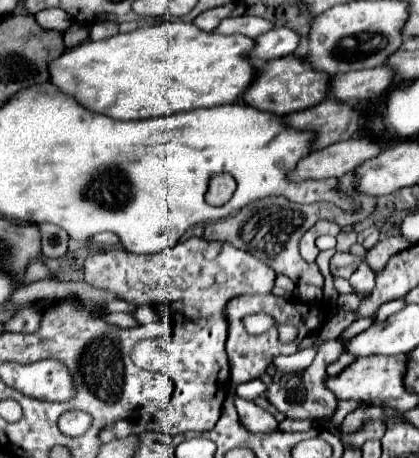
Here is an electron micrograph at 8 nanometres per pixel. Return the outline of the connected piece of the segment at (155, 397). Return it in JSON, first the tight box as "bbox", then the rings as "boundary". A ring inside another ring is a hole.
{"bbox":[85,236,275,436],"boundary":[[[195,236],[195,238],[187,238],[185,242],[179,242],[169,250],[161,250],[157,254],[133,254],[125,250],[109,250],[109,252],[91,254],[85,260],[87,284],[107,290],[115,294],[119,300],[125,300],[133,306],[153,308],[161,318],[157,316],[157,320],[149,324],[157,324],[162,318],[165,318],[169,324],[167,334],[145,334],[145,340],[139,340],[131,352],[131,360],[137,370],[151,372],[151,374],[165,374],[169,378],[169,380],[151,380],[149,402],[135,408],[133,418],[126,418],[137,423],[137,426],[144,427],[145,432],[177,436],[179,432],[187,432],[187,430],[205,432],[215,428],[221,414],[221,404],[229,392],[229,360],[225,352],[229,324],[225,318],[225,306],[235,296],[269,294],[275,286],[273,268],[267,268],[267,264],[261,264],[261,260],[253,258],[249,252],[239,250],[229,242],[223,242],[219,256],[215,260],[207,260],[203,256],[205,248],[207,248],[207,240],[201,236]]]}

